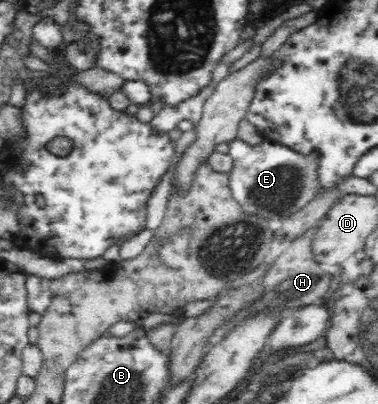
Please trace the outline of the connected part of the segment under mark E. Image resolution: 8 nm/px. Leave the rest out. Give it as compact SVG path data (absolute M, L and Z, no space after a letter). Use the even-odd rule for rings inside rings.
M233 140L228 143L232 167L227 173L229 190L233 200L239 203L246 215L263 220L283 219L293 216L303 209L318 193L320 186L317 178L317 154L315 152L301 156L289 146L281 143L263 141L257 145Z

